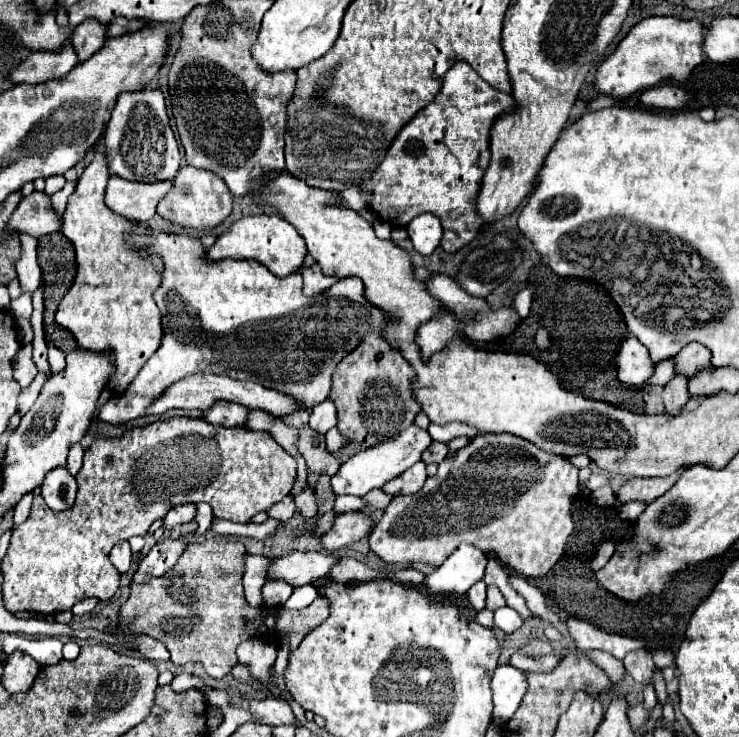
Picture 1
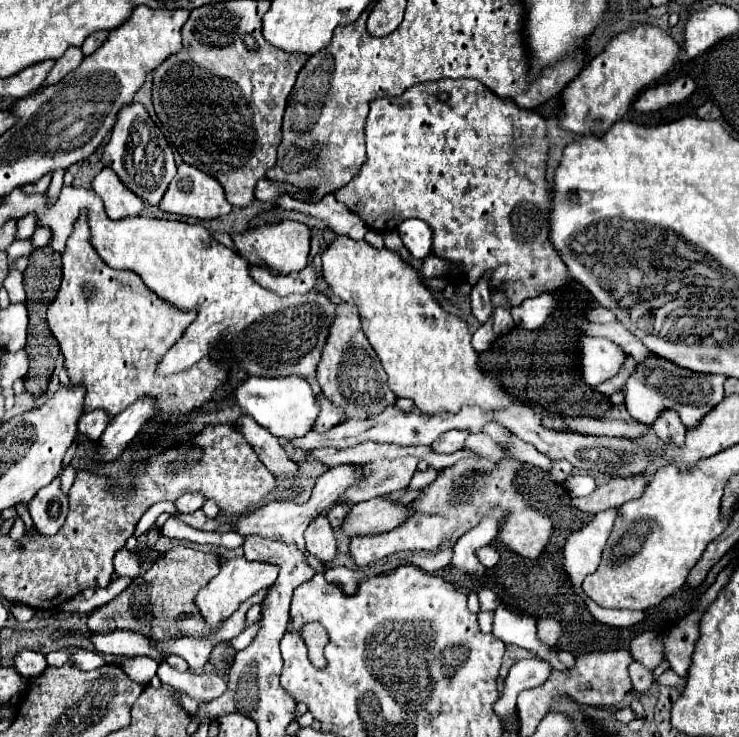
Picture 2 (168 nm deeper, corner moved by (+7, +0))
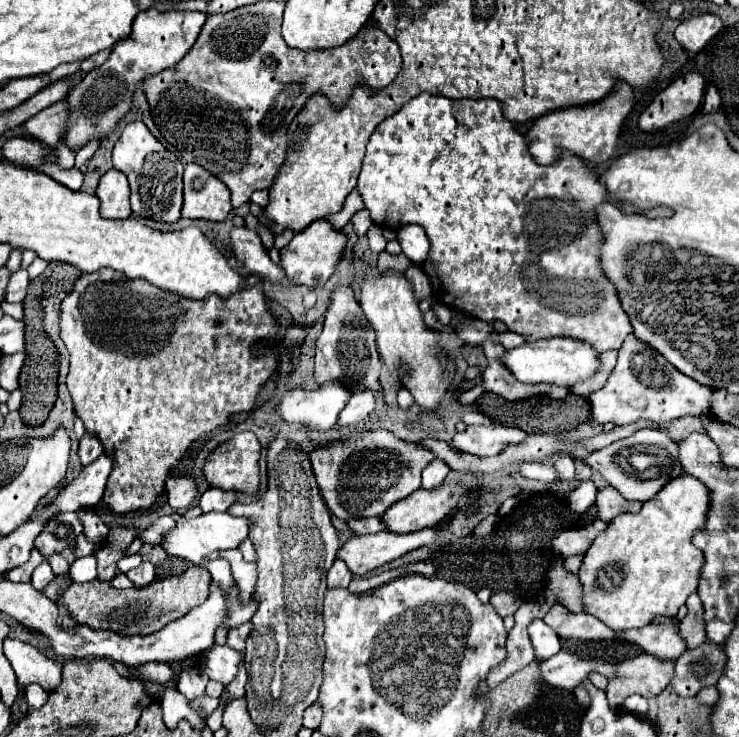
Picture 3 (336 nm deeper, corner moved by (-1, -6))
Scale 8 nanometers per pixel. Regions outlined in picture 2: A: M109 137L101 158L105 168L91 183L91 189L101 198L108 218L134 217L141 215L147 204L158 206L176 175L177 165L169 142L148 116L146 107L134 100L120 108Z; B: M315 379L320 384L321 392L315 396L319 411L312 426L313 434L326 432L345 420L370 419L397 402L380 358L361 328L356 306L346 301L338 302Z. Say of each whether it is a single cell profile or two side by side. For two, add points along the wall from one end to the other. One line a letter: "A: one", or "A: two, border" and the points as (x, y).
A: two, border (105, 167), (109, 167), (127, 187), (147, 203)
B: two, border (321, 391), (343, 414), (345, 419)

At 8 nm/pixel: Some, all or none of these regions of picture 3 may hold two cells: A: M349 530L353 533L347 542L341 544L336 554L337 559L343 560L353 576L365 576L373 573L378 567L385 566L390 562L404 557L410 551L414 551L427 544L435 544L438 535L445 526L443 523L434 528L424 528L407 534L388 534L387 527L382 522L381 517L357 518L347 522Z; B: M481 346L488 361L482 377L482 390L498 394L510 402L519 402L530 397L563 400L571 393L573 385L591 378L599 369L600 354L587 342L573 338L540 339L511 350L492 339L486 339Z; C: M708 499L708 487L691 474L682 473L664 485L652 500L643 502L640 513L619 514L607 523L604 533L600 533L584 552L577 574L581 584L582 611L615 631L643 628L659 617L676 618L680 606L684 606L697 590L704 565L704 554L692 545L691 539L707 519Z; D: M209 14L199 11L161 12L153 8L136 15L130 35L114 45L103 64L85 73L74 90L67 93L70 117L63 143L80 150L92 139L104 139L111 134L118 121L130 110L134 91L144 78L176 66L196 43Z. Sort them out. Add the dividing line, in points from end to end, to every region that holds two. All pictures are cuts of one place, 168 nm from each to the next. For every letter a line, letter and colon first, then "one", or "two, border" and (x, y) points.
A: two, border (353, 533), (362, 534), (375, 531), (383, 531), (385, 533)
B: two, border (505, 350), (498, 356), (498, 359), (519, 381), (553, 382), (565, 385), (569, 389)
C: one
D: one

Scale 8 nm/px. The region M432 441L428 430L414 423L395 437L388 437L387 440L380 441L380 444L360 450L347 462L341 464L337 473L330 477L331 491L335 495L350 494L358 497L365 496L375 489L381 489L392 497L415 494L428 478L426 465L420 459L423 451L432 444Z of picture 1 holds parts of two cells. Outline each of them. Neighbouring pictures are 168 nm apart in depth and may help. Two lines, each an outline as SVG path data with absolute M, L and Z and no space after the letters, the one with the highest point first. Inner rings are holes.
M414 423L395 437L388 437L387 440L380 441L380 444L360 450L347 462L341 464L337 473L330 477L331 491L335 495L350 494L362 497L370 491L380 489L388 480L394 480L406 468L420 461L423 451L432 444L432 441L428 430L416 426Z
M417 461L416 464L401 472L400 476L396 476L394 480L388 480L380 489L392 497L415 494L419 492L427 478L425 463Z

